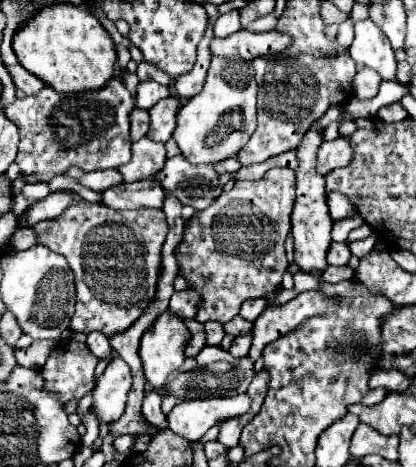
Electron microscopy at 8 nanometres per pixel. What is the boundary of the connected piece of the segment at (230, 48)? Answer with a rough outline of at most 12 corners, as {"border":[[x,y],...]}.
{"border":[[242,29],[214,39],[212,55],[256,59],[286,51],[290,35]]}

